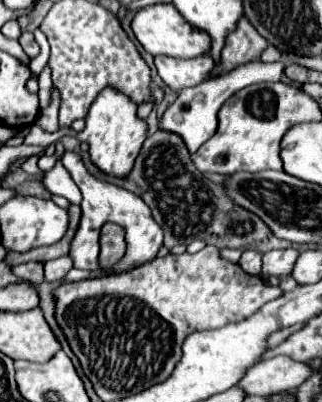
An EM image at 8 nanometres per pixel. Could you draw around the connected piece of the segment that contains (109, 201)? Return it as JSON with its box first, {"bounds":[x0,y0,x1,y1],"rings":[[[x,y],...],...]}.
{"bounds":[61,151,163,273],"rings":[[[65,151],[63,157],[61,157],[61,163],[69,171],[69,175],[73,177],[73,181],[77,183],[77,187],[83,193],[81,223],[79,223],[79,229],[77,229],[77,233],[75,233],[75,237],[71,241],[71,249],[69,249],[69,257],[73,259],[73,265],[77,269],[97,269],[99,267],[99,229],[107,221],[117,223],[117,225],[121,225],[125,229],[127,253],[117,265],[113,265],[113,269],[117,273],[129,271],[133,267],[139,267],[139,265],[155,259],[159,247],[163,245],[163,231],[161,231],[161,227],[157,227],[157,223],[155,223],[155,219],[153,219],[153,215],[149,211],[149,205],[139,195],[135,195],[131,191],[125,191],[123,187],[117,187],[117,185],[113,185],[109,181],[93,177],[87,171],[87,167],[83,165],[83,161],[81,161],[81,157],[77,153]]]}

